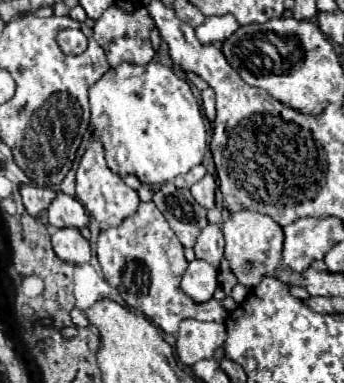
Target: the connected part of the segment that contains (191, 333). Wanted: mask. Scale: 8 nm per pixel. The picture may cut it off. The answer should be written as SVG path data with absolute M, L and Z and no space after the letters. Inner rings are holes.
M185 319L177 333L177 357L183 365L211 359L213 351L225 343L225 325Z

